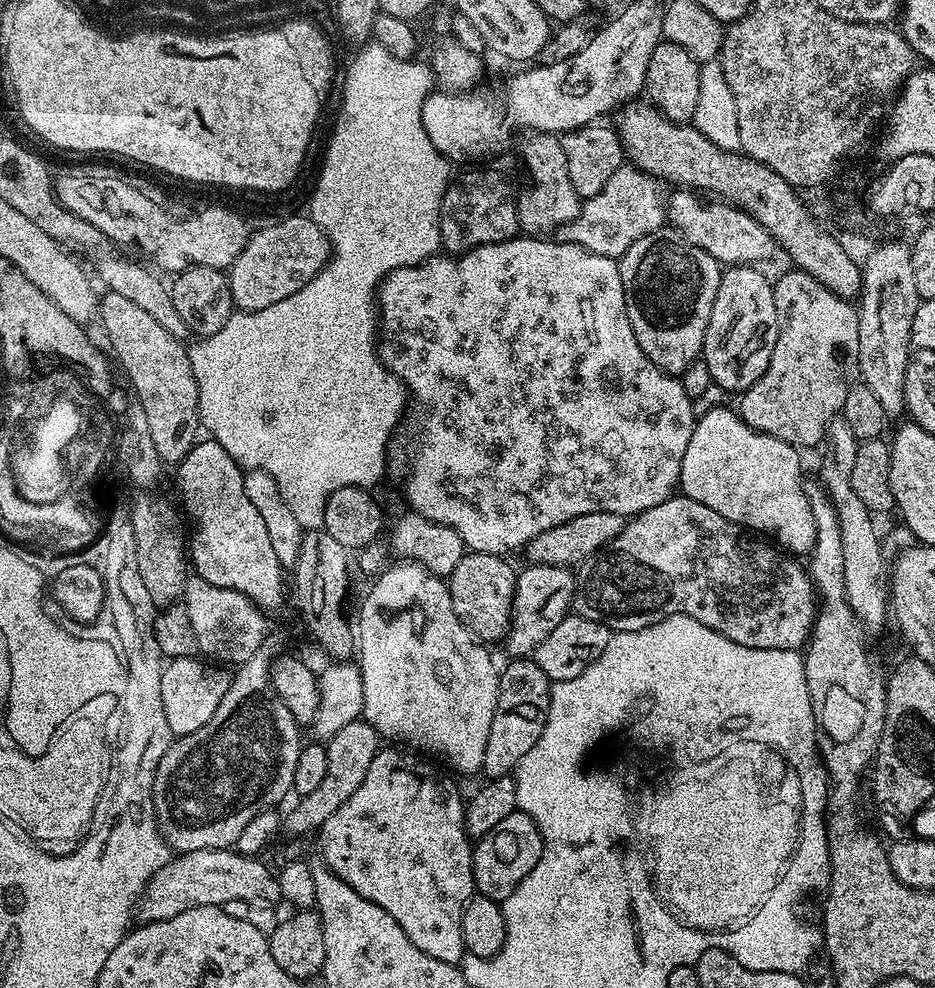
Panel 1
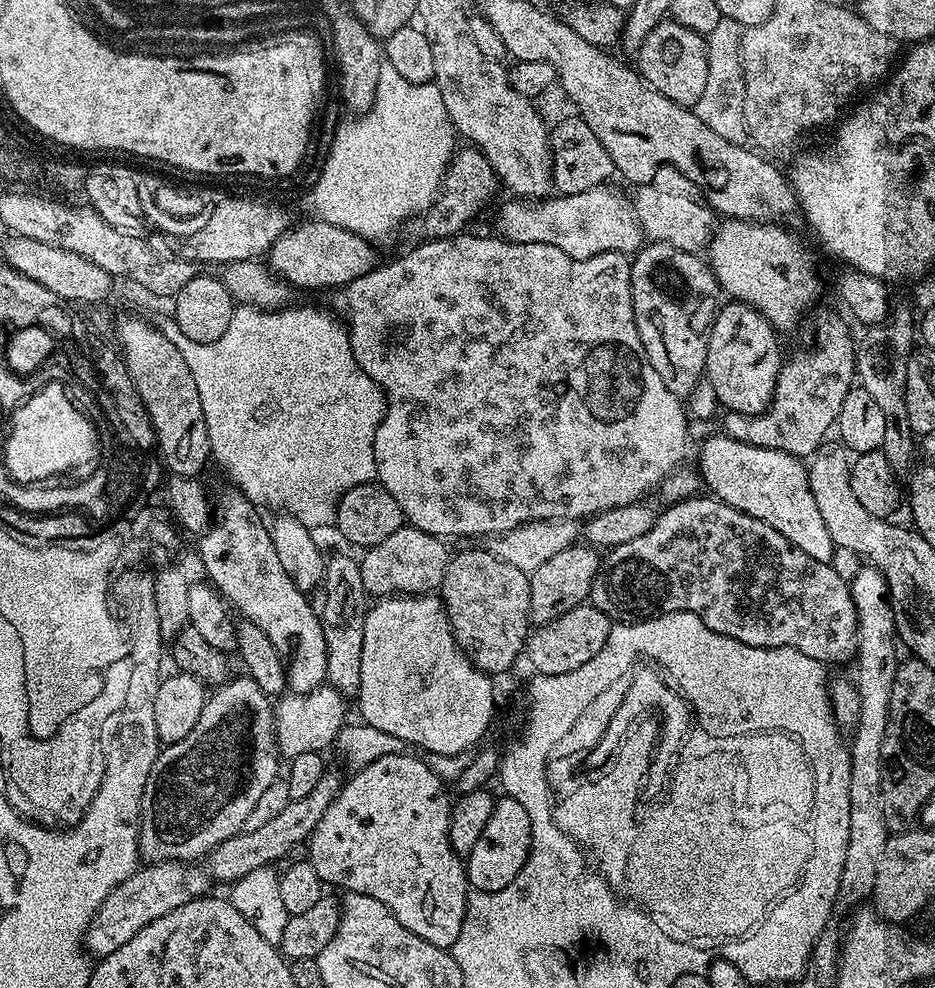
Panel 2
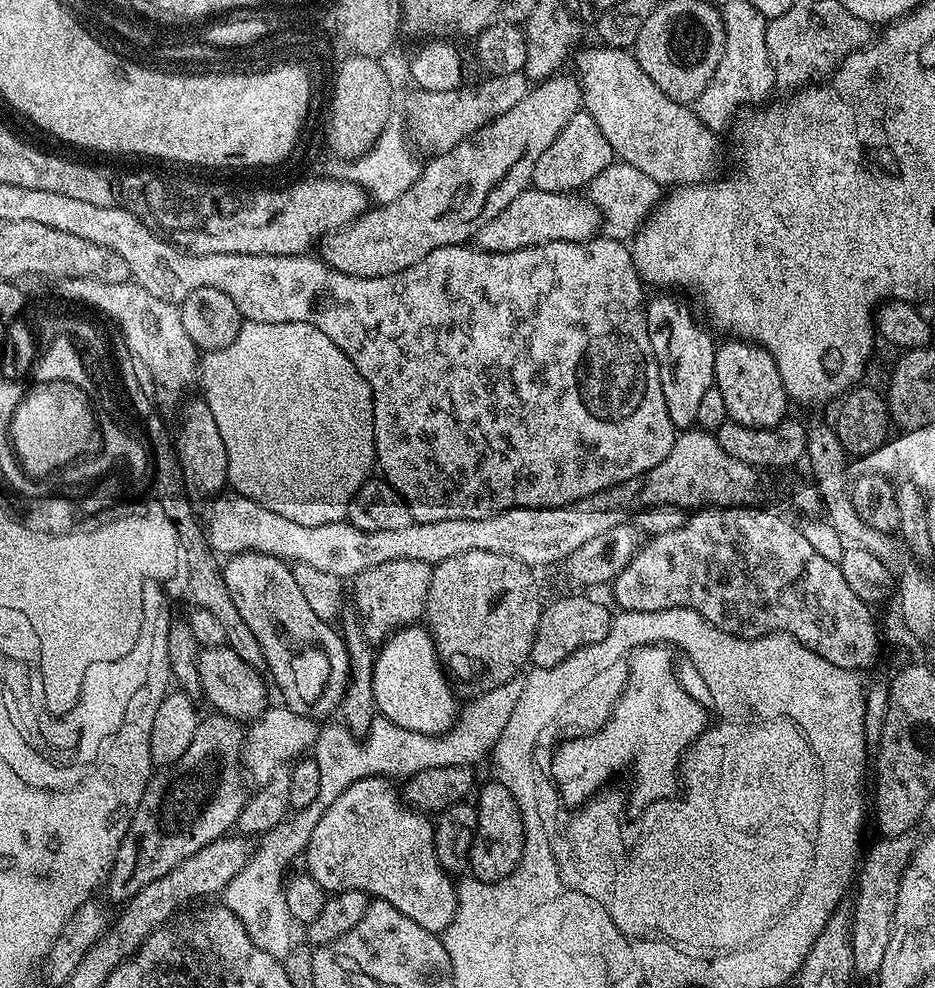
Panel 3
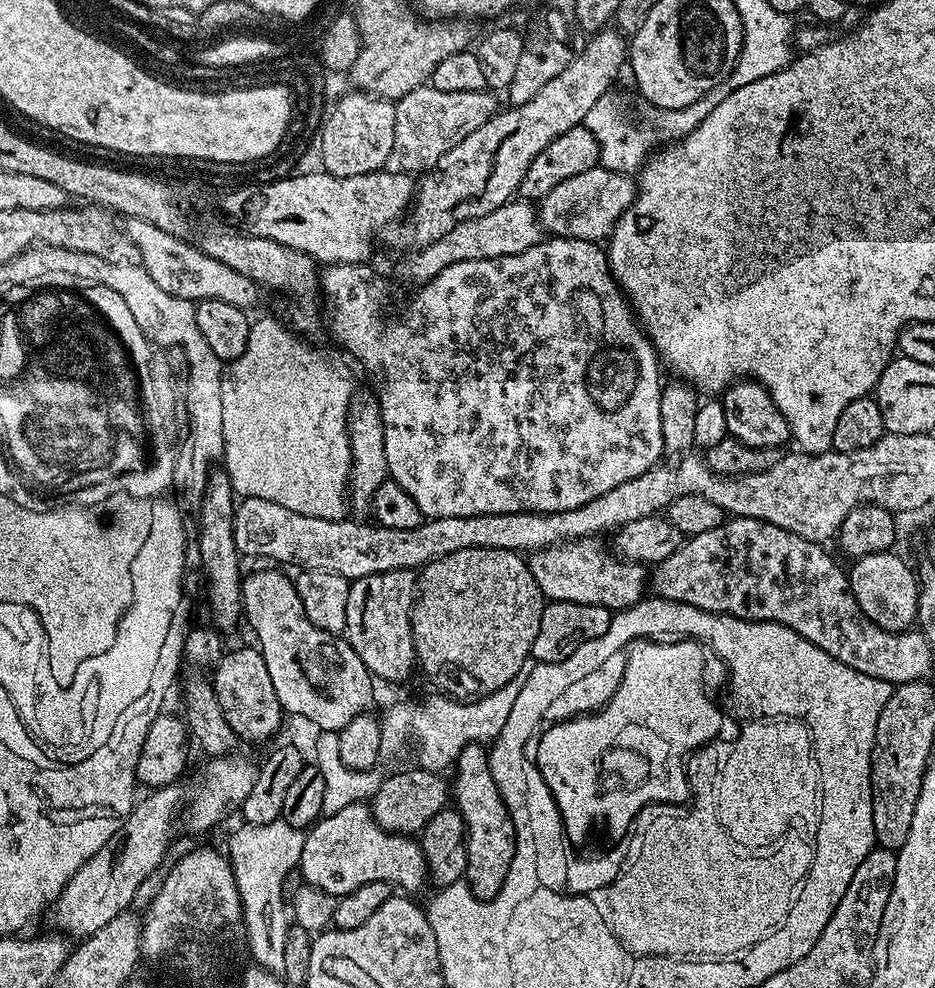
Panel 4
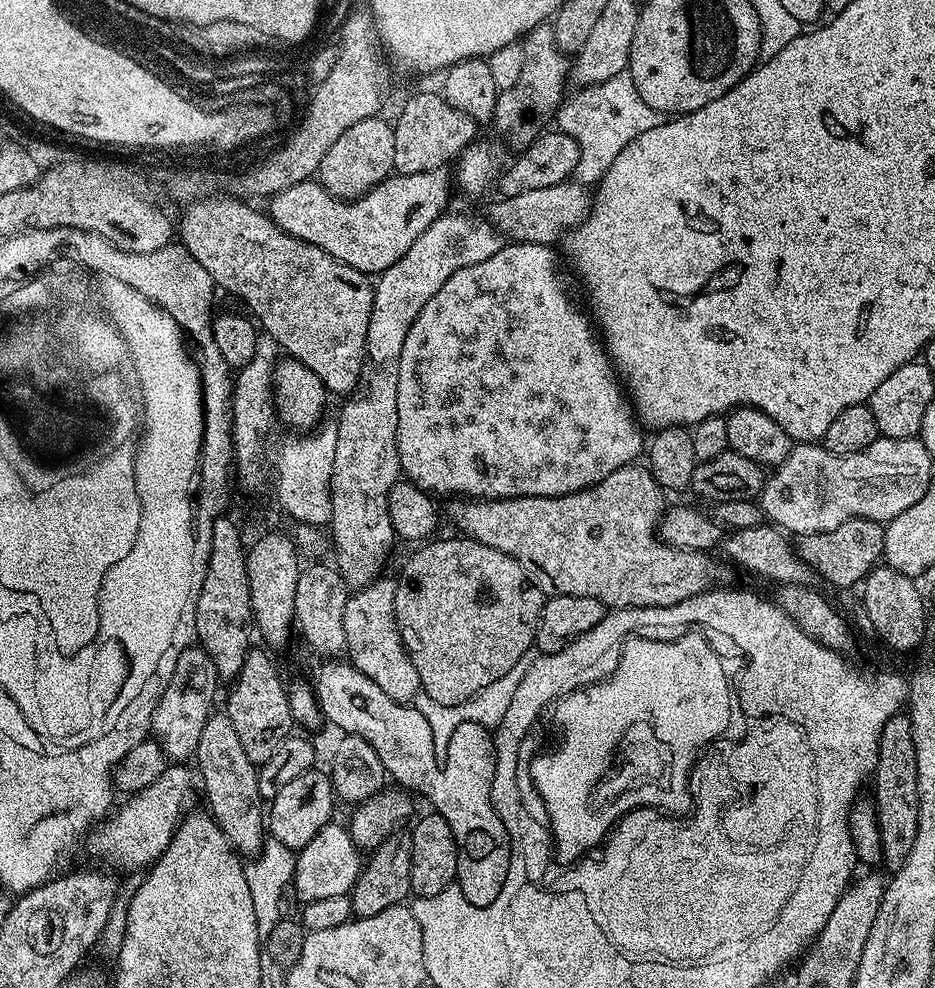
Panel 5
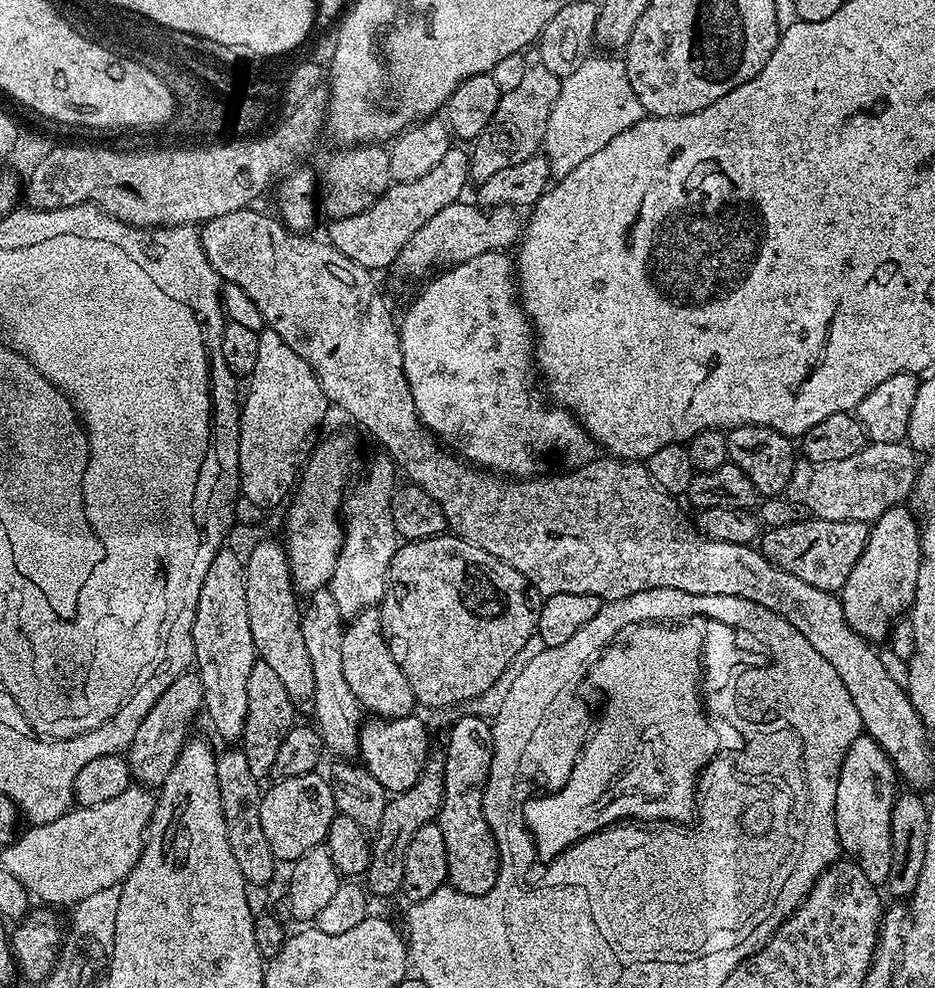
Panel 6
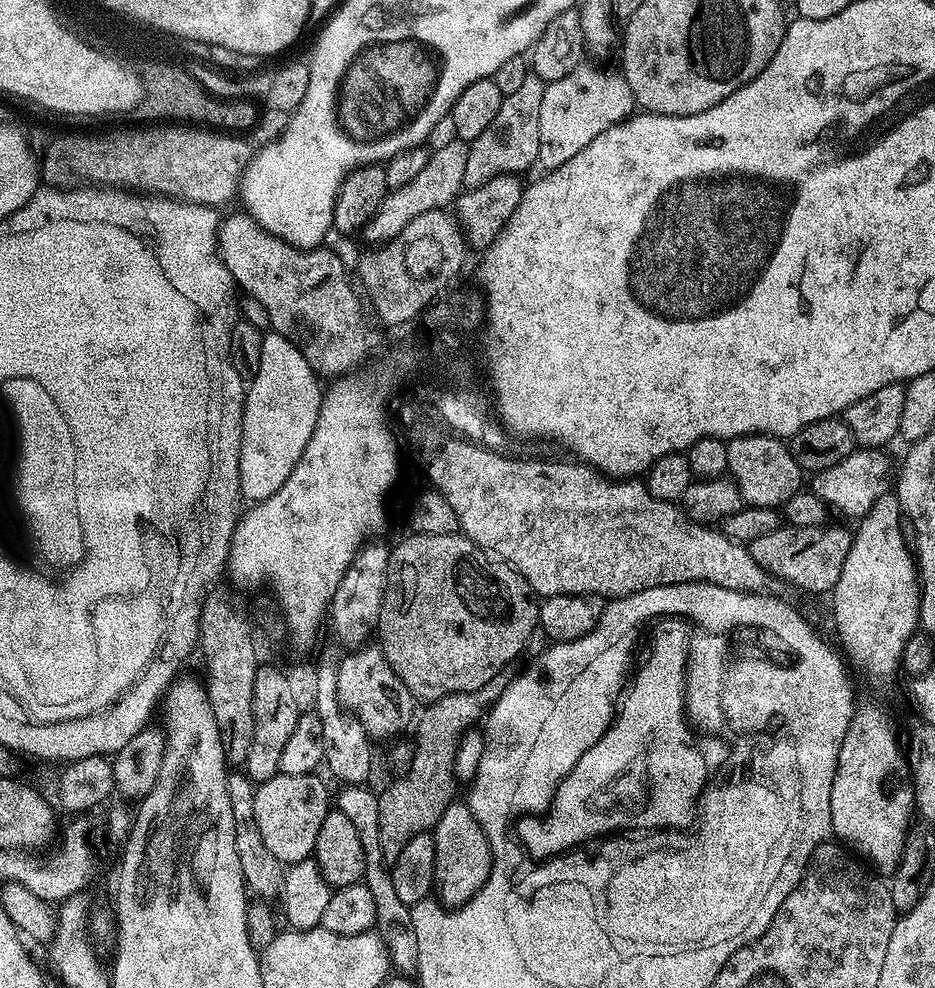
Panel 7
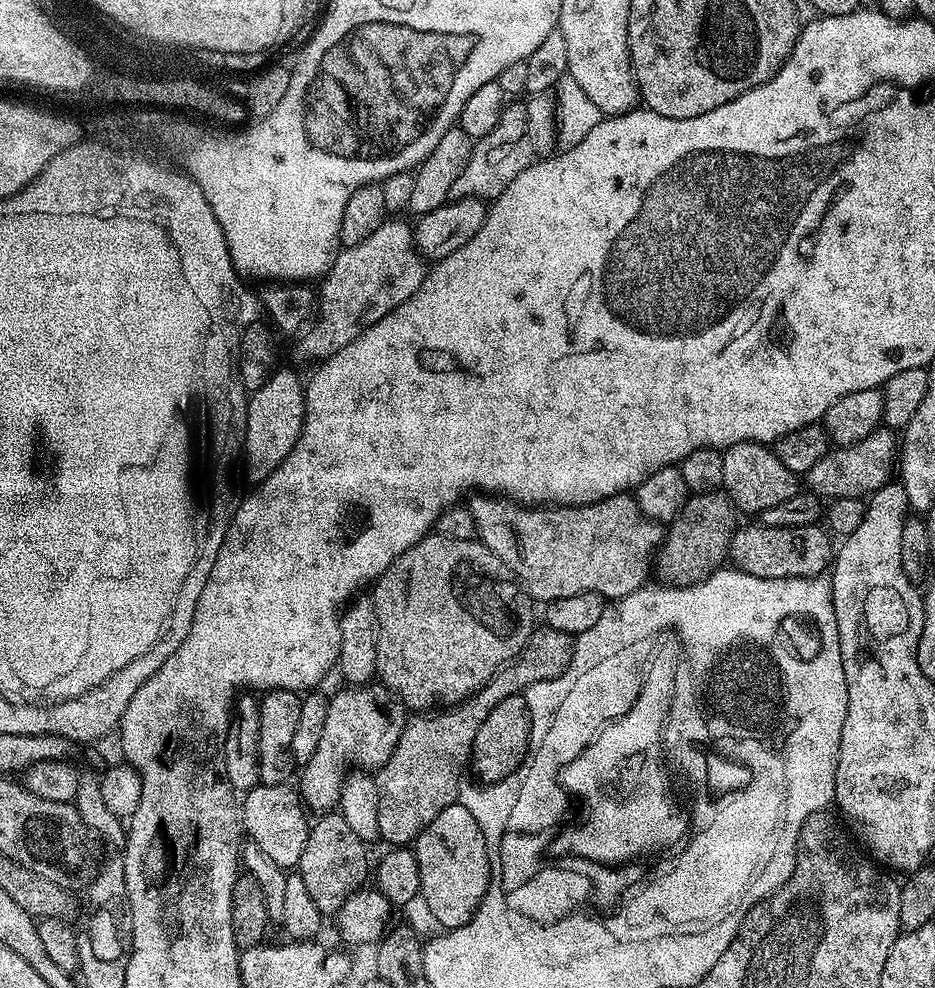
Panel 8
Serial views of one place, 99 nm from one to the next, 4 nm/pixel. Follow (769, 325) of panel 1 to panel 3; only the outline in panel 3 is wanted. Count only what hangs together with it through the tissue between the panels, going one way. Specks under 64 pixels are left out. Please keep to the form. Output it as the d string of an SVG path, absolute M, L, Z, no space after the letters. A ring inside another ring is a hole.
M728 338L725 341L724 345L721 343L716 349L714 386L722 394L722 399L726 401L726 414L729 421L750 428L773 428L778 426L789 415L790 401L786 390L782 386L782 378L778 374L778 366L774 362L772 355L765 348L761 348L760 345L746 340Z

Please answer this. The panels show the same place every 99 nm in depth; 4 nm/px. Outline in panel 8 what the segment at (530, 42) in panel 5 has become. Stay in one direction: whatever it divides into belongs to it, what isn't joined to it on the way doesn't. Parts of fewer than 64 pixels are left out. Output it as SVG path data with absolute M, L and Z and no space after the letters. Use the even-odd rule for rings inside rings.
M512 102L505 107L504 112L498 120L498 124L491 130L490 134L477 139L472 145L470 162L466 162L466 170L458 174L454 186L450 186L450 197L454 200L476 197L477 200L491 202L497 196L534 163L532 151L532 139L530 138L530 118L528 109L523 103Z

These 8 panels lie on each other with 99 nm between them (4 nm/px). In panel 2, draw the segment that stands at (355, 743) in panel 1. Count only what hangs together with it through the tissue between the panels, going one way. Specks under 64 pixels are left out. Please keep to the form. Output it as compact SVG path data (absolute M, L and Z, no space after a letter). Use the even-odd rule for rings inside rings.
M325 770L322 774L322 782L318 782L318 786L314 786L314 790L306 794L306 798L289 802L286 810L278 814L278 818L258 826L258 830L239 832L237 836L226 838L226 842L214 846L214 850L206 857L207 875L213 881L221 880L228 886L244 875L250 874L251 871L275 865L275 860L282 859L295 844L303 845L307 841L318 826L318 822L322 822L322 814L326 814L330 802L334 802L334 798L339 794L341 783L342 776L332 770Z

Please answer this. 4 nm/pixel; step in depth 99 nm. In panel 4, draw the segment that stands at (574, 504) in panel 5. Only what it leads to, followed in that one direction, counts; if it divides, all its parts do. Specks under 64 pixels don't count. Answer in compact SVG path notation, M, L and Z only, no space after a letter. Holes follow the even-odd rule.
M583 536L580 540L566 540L562 544L552 544L549 548L539 548L527 557L530 574L549 601L582 602L590 606L606 606L613 610L629 608L646 596L646 568L643 564L631 563L611 551L604 549L603 539Z

